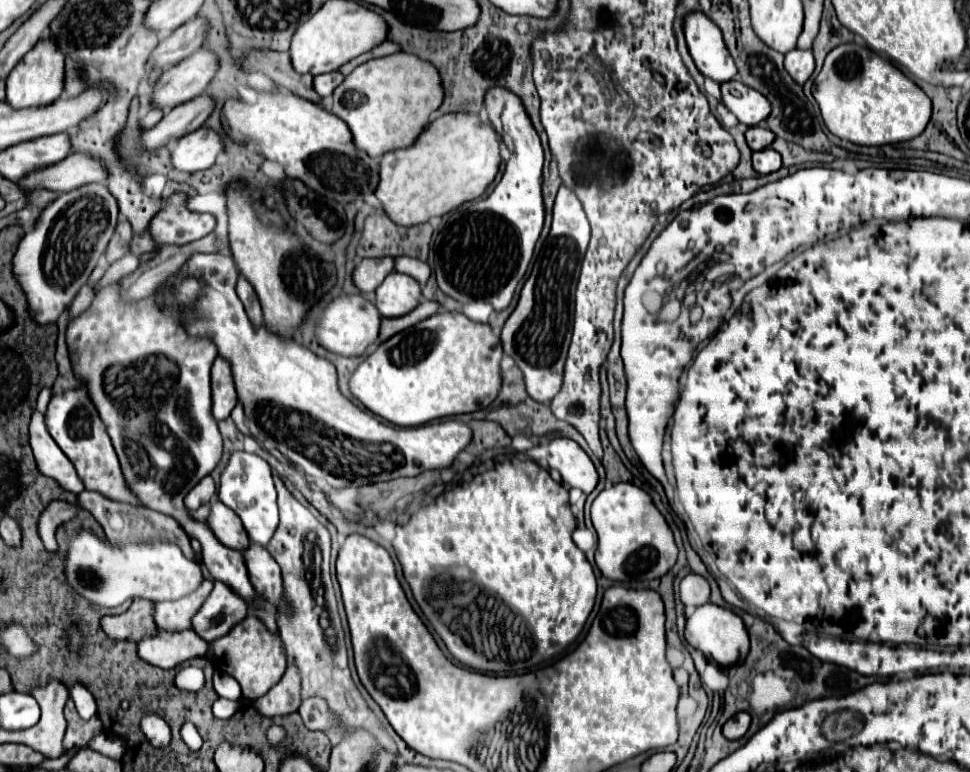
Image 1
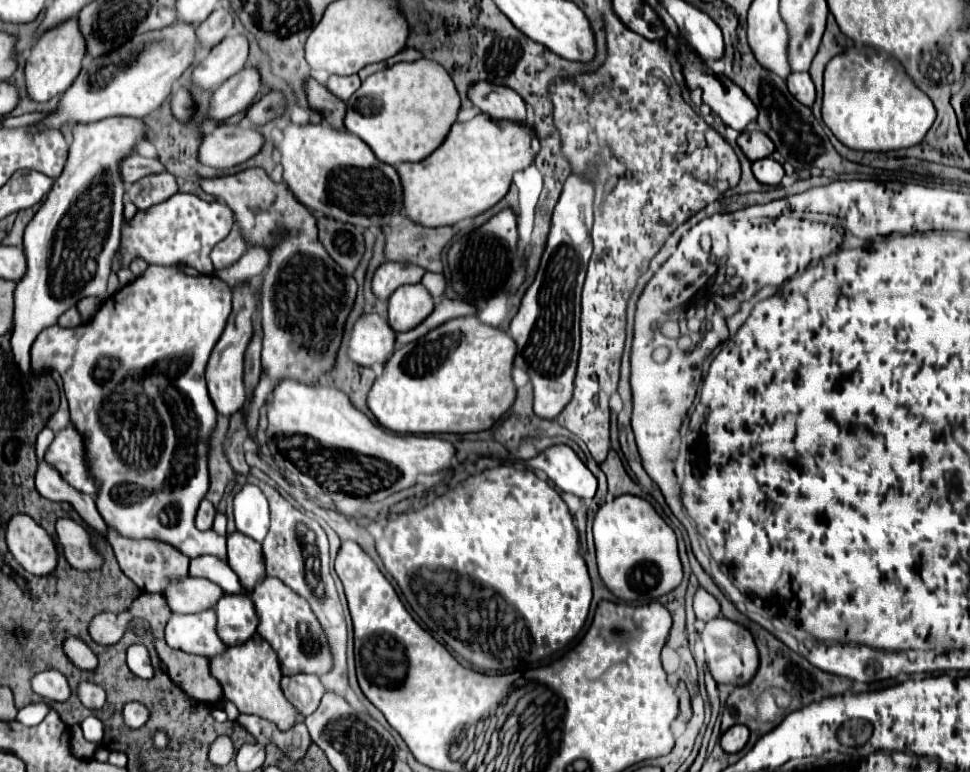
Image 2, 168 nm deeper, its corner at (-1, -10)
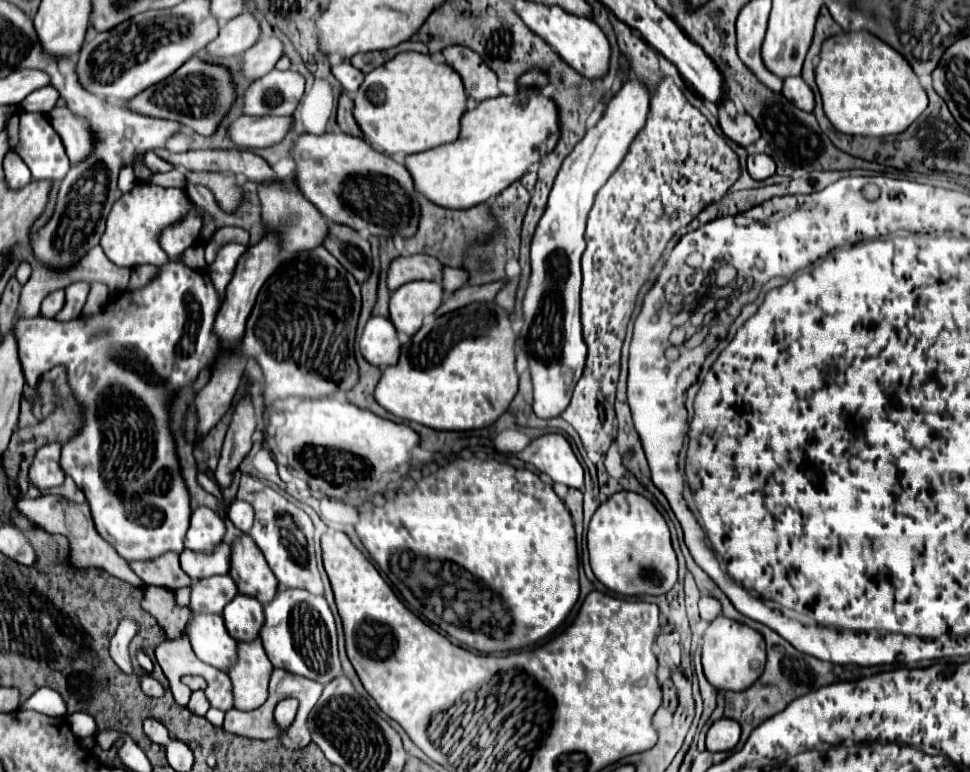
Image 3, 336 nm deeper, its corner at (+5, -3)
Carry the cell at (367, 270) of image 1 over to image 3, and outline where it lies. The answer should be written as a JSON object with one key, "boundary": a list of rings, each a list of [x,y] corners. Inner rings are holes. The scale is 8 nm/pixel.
{"boundary":[[[425,254],[415,256],[399,256],[391,260],[387,270],[387,288],[389,292],[397,290],[399,286],[413,282],[413,280],[441,280],[441,264]]]}

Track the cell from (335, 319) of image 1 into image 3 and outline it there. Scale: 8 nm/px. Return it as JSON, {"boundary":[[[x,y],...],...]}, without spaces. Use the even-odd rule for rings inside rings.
{"boundary":[[[371,316],[359,340],[359,350],[373,366],[391,366],[399,358],[399,340],[389,318]]]}

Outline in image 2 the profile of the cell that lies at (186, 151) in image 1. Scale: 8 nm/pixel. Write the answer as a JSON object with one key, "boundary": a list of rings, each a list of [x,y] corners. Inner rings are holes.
{"boundary":[[[219,125],[199,147],[199,161],[217,169],[245,163],[265,145],[263,135],[253,127]]]}

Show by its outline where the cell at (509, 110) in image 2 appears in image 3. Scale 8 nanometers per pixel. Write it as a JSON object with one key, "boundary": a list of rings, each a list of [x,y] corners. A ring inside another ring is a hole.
{"boundary":[[[449,46],[443,50],[445,62],[461,76],[465,92],[477,102],[501,94],[497,74],[481,60],[481,56],[465,46]]]}

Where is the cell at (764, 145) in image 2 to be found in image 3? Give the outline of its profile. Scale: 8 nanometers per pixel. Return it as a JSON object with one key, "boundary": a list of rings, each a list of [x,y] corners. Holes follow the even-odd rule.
{"boundary":[[[731,100],[719,106],[719,126],[727,138],[731,138],[743,148],[755,144],[761,136],[755,120],[745,112],[735,112],[735,106]]]}

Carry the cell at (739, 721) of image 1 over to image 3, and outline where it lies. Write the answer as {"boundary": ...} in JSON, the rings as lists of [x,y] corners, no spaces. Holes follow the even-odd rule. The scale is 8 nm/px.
{"boundary":[[[721,718],[713,722],[713,726],[707,732],[707,750],[709,752],[721,752],[721,750],[733,750],[739,742],[741,726],[735,720]]]}

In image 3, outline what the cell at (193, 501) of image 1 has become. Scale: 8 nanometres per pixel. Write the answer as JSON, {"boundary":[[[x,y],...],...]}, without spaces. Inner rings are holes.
{"boundary":[[[199,506],[191,514],[191,526],[185,538],[185,546],[195,552],[211,550],[221,542],[225,534],[225,522],[207,506]]]}

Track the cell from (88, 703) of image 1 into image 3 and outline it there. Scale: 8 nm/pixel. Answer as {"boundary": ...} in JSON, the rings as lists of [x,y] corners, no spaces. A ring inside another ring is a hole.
{"boundary":[[[77,712],[77,714],[71,714],[69,718],[69,724],[71,724],[71,730],[77,738],[87,738],[87,736],[95,736],[97,734],[97,726],[95,726],[95,720],[85,714],[85,712]]]}

